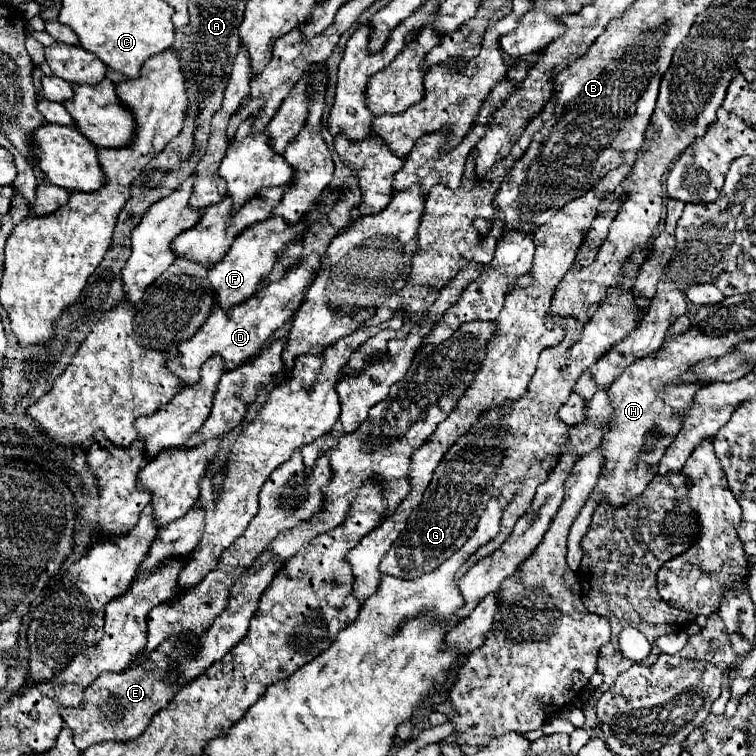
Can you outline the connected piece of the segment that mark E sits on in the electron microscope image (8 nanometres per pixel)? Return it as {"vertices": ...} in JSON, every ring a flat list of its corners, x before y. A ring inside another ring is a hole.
{"vertices":[[165,641,157,651,149,655,143,665,131,667,121,673,103,673,99,675,83,695,79,707,67,707,61,711,65,725,73,731,73,741,77,749,87,749,91,745,103,741,133,741,137,739,149,725,151,717,169,705,173,695,179,691,179,685,169,683,167,673,175,669,177,659,185,655,185,651,195,649,195,641,181,643,177,649,171,641]]}

